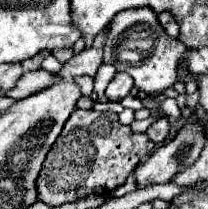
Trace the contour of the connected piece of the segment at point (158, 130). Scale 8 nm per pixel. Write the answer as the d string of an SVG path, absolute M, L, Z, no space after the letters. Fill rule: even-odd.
M163 116L163 118L159 118L159 120L155 120L149 128L147 128L147 132L145 132L155 144L159 144L159 142L163 142L165 138L167 138L167 134L169 134L169 120Z

